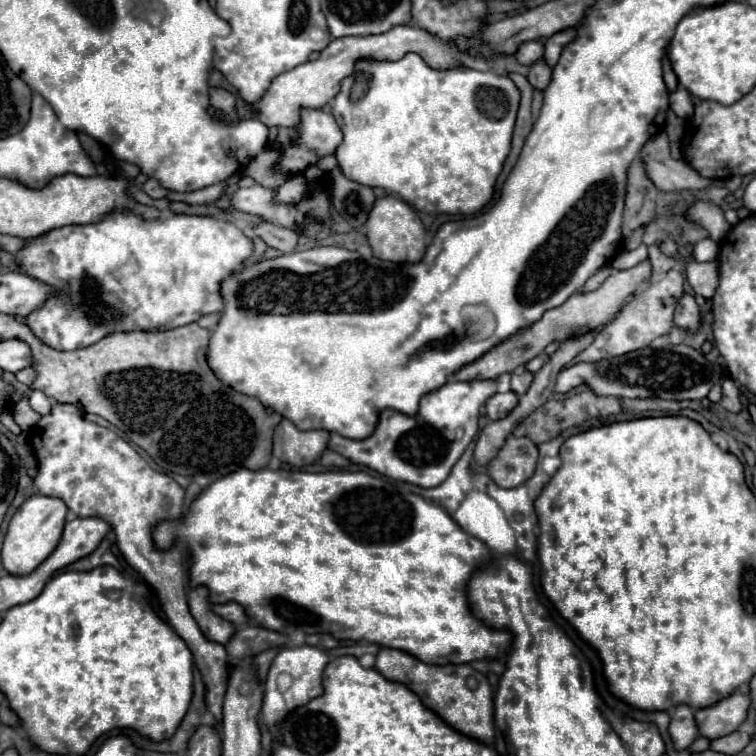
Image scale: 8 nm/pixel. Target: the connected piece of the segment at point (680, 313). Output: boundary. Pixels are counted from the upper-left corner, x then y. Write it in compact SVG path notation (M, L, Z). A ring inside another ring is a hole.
M683 293L681 299L677 301L675 325L683 327L687 331L697 331L699 323L701 323L701 315L699 315L699 305L697 305L695 297L689 293Z

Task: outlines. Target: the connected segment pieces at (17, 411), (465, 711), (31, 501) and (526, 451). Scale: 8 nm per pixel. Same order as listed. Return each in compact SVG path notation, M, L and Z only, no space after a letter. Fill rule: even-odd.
M21 399L21 401L17 401L17 403L13 405L13 417L15 417L15 421L19 423L19 427L21 427L23 431L29 431L31 427L37 425L37 421L39 421L41 415L35 413L35 411L29 407L27 399Z
M383 647L377 653L375 669L387 677L389 681L401 681L405 683L411 691L415 691L421 701L435 711L443 721L447 721L453 729L483 741L483 743L493 743L493 693L491 685L485 679L483 673L475 671L471 665L425 665L417 657L399 651L399 649L387 649Z
M31 495L13 515L5 541L3 541L3 567L11 575L27 575L37 565L41 565L57 547L63 527L65 527L65 515L67 505L59 497L47 497L47 495Z
M509 435L497 457L487 463L487 473L499 487L519 487L533 475L537 459L537 445L531 439Z

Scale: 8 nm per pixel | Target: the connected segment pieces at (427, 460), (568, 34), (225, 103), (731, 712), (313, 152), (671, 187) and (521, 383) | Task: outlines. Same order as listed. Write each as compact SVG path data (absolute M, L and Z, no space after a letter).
M451 379L441 389L427 393L421 399L419 413L415 417L407 417L403 413L385 409L371 437L363 441L351 441L337 433L331 433L329 449L341 453L353 463L367 465L385 477L413 483L419 487L437 487L447 479L455 461L473 441L479 429L477 423L481 403L485 403L485 399L489 399L495 391L497 379L475 379L475 381Z
M563 29L563 33L555 33L545 41L545 61L547 65L555 65L559 61L559 55L563 47L575 39L575 29Z
M211 87L209 89L209 95L211 95L211 105L223 113L223 117L229 117L229 119L235 119L235 97L225 91L225 89L215 89Z
M739 689L709 707L697 709L695 719L699 725L699 735L707 739L719 739L723 735L733 733L745 721L749 707L751 707L749 693Z
M303 109L297 129L301 139L283 147L283 161L279 163L283 173L305 171L317 159L335 153L337 145L343 141L343 133L337 127L333 115L321 109Z
M665 133L649 139L641 151L641 159L647 163L651 181L661 191L701 191L715 181L701 177L687 161L675 161L669 153L669 139Z
M525 371L521 375L513 375L513 379L511 379L511 391L517 393L517 395L523 395L529 389L531 381L533 381L533 373L529 373L529 371Z

